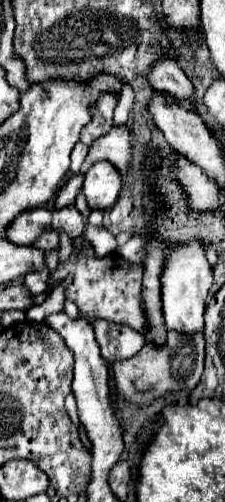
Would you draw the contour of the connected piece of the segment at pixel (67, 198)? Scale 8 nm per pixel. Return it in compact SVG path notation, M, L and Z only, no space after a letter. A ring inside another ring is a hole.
M80 173L72 175L72 177L68 179L68 183L60 189L60 193L58 193L58 197L56 197L56 203L54 203L54 205L56 205L56 207L68 207L68 205L74 205L76 195L80 193L82 181L84 181L84 177L82 177Z

